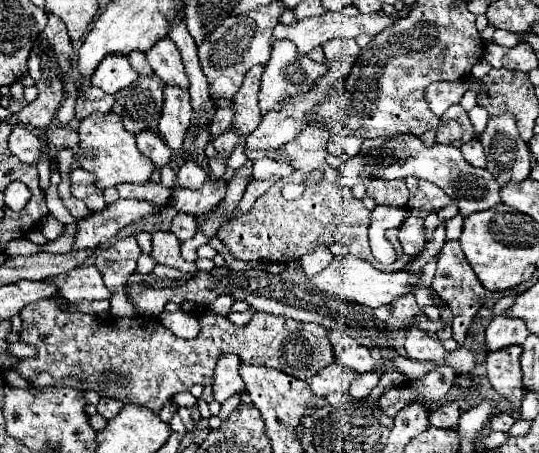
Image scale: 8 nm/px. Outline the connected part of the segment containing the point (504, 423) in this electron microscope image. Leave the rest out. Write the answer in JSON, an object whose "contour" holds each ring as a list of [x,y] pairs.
{"contour":[[[498,413],[498,415],[494,415],[494,419],[490,419],[488,429],[492,429],[492,431],[504,431],[506,433],[512,425],[514,425],[514,419],[510,415]]]}

